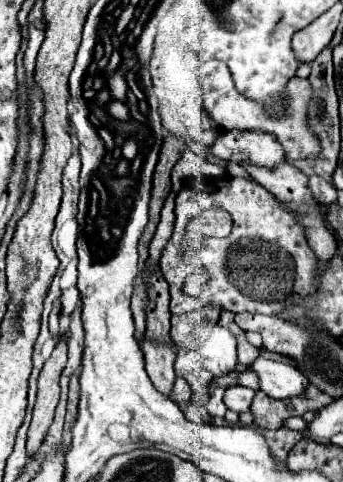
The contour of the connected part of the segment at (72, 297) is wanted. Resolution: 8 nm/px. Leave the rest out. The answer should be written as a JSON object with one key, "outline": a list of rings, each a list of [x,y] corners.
{"outline":[[[70,286],[68,290],[62,292],[60,296],[60,302],[62,302],[62,314],[70,314],[72,310],[76,310],[78,302],[80,302],[80,290],[76,286]]]}

